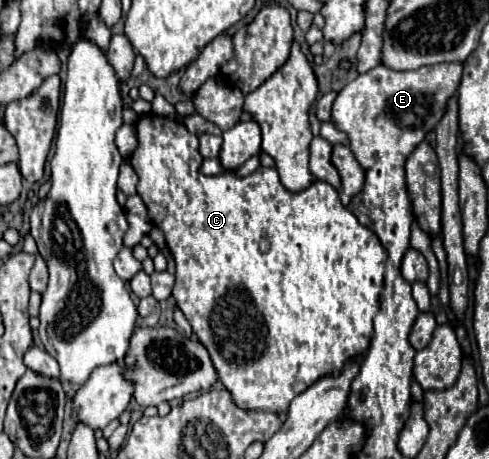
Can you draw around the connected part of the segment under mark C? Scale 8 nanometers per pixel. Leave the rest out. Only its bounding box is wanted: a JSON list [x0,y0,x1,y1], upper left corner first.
[125,112,387,412]

